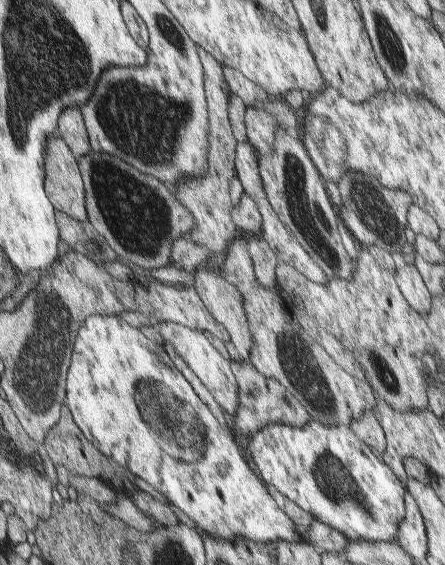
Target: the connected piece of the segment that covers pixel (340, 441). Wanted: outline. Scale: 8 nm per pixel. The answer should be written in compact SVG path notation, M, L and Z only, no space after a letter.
M314 419L302 429L283 423L267 425L251 438L253 465L267 485L278 488L303 510L342 533L351 541L389 540L396 542L398 528L406 515L406 490L396 472L373 454L373 450L352 428L327 427Z

